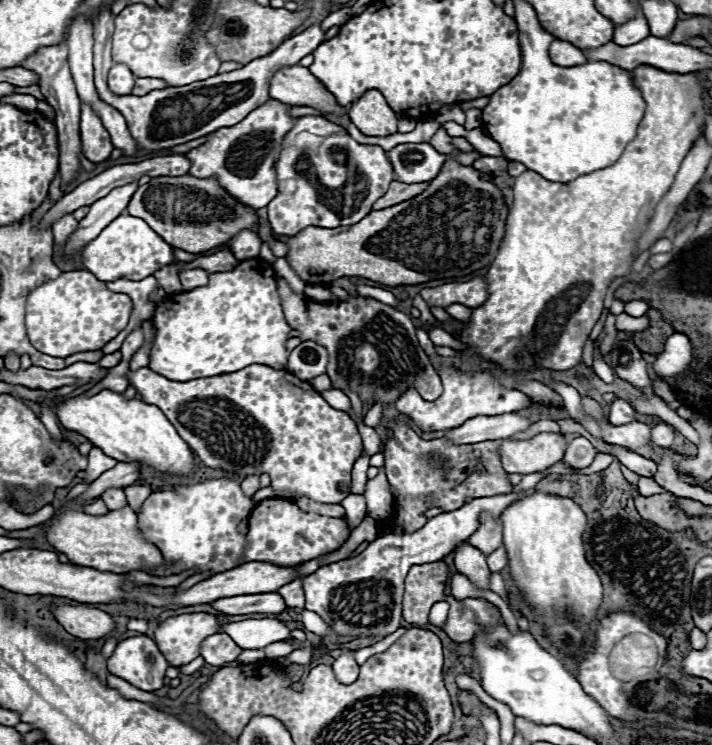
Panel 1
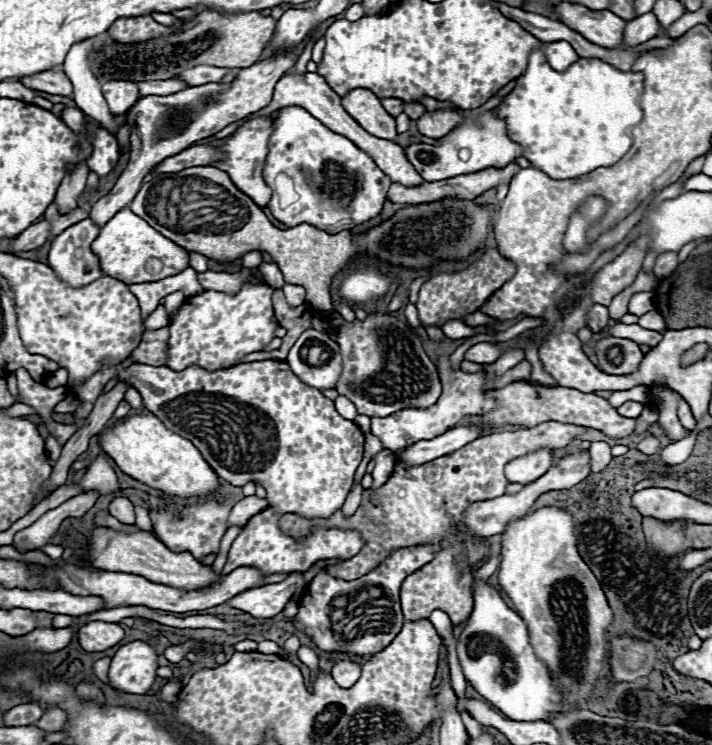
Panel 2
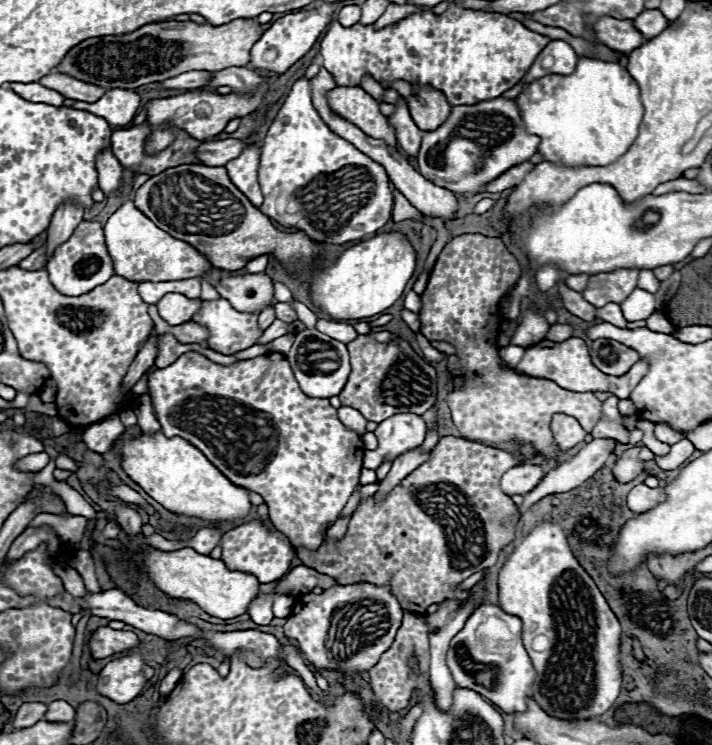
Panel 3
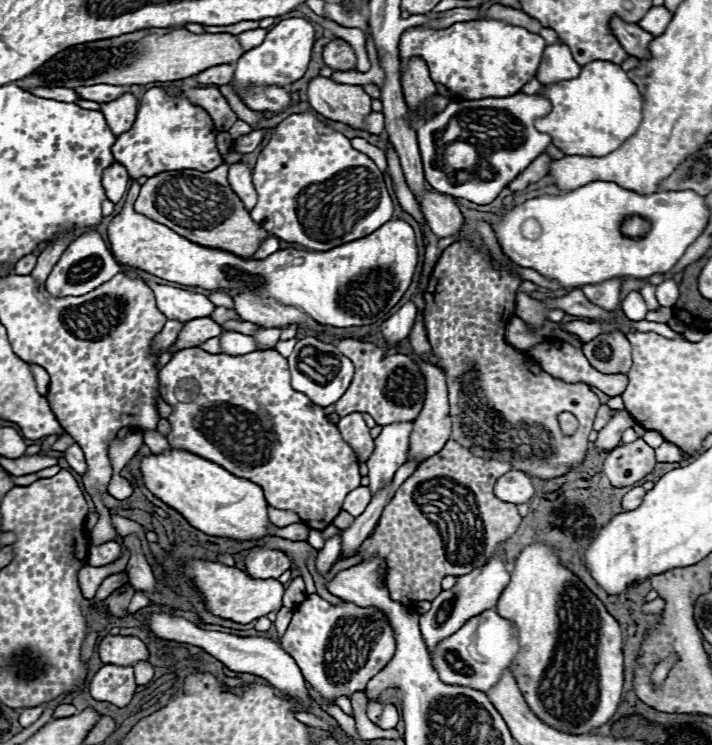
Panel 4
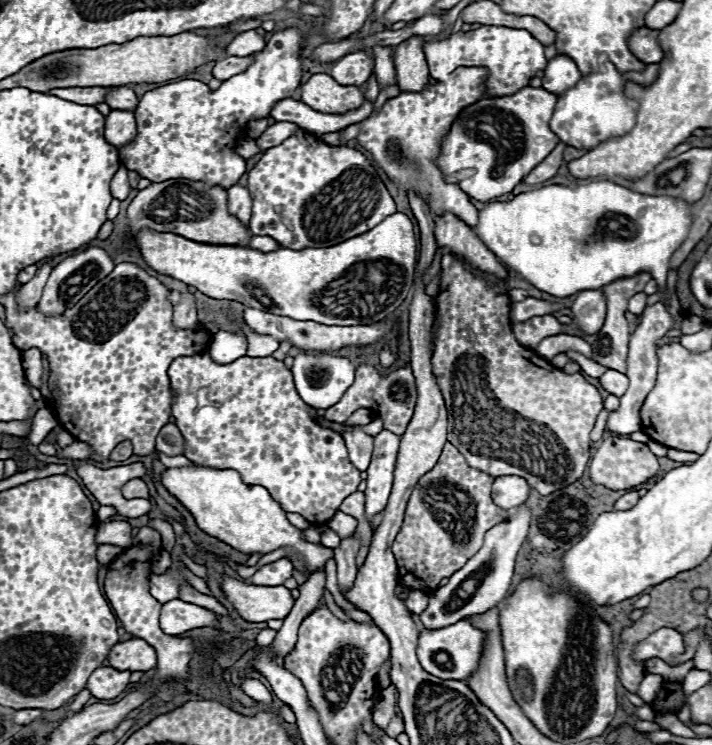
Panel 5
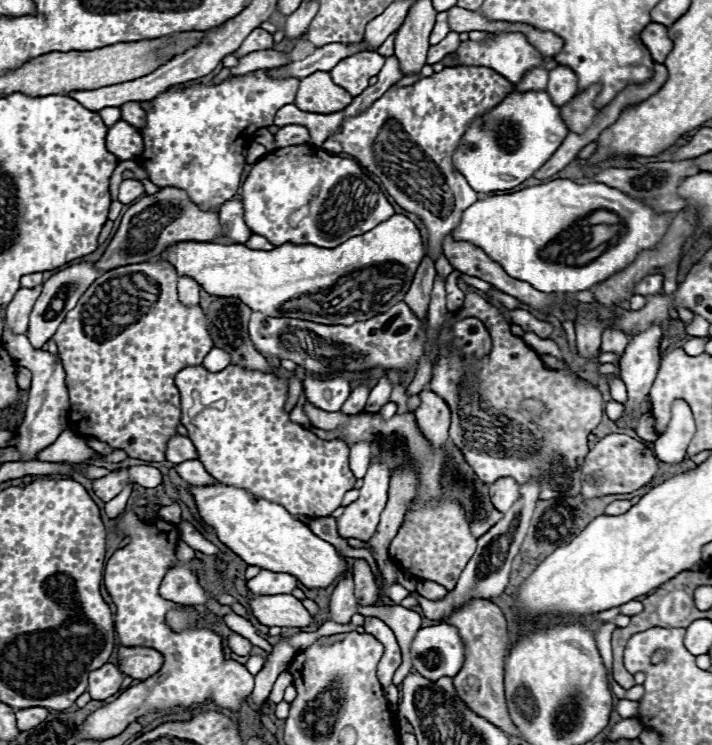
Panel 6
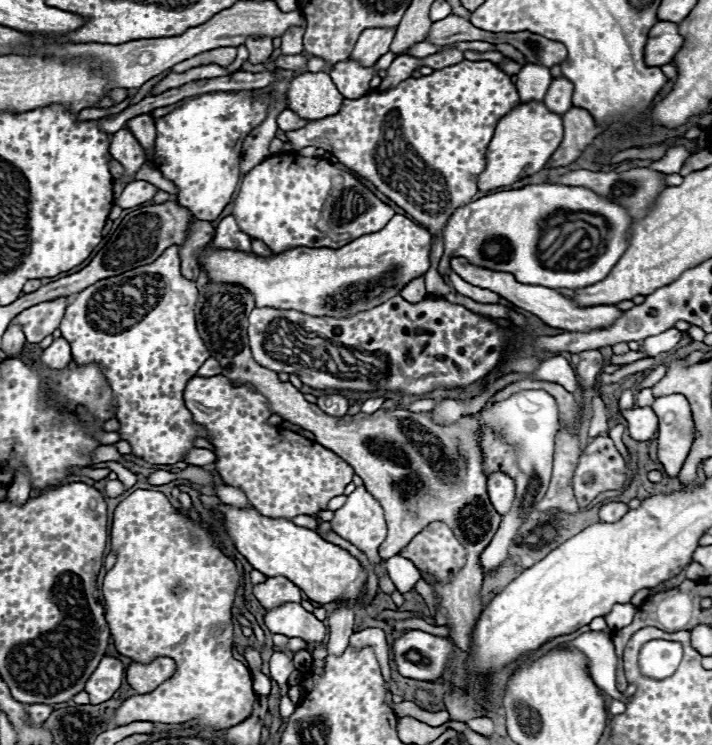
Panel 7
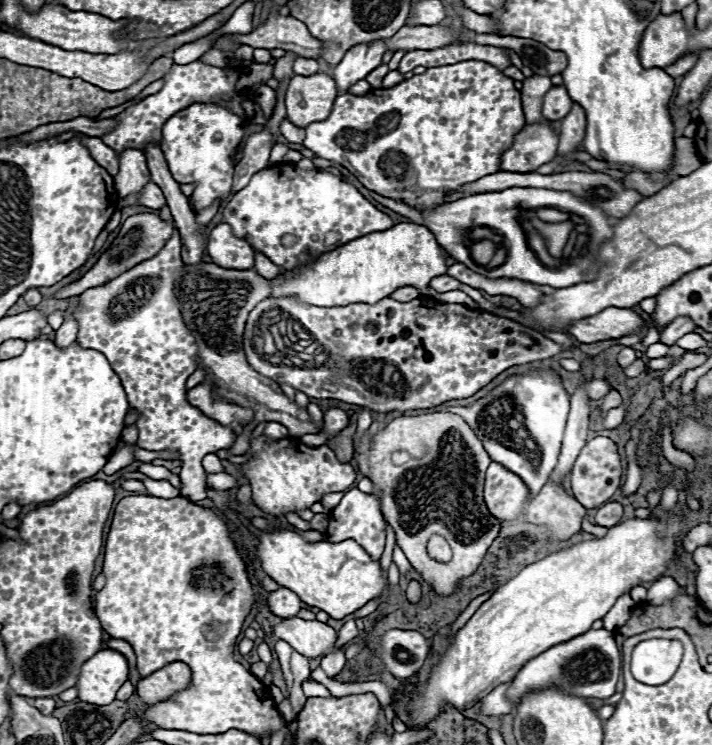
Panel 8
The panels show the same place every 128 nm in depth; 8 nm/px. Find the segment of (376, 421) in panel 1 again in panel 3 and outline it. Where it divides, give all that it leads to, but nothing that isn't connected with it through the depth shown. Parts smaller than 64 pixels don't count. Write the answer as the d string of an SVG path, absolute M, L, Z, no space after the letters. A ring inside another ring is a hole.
M508 344L508 346L502 348L502 360L504 360L508 366L516 366L516 364L520 362L522 354L524 354L524 348L520 348L520 346ZM396 414L380 422L374 430L378 436L378 448L364 452L364 468L378 470L386 460L396 460L396 456L418 448L426 436L426 424L422 416L416 414Z

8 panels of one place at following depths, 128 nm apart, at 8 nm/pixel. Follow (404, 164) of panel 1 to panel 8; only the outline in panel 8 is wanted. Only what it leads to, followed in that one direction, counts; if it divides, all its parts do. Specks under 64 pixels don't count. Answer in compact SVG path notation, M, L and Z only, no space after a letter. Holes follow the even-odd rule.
M542 122L534 126L524 126L520 134L514 136L510 150L502 154L502 172L534 172L542 164L548 164L556 158L558 136L550 126Z

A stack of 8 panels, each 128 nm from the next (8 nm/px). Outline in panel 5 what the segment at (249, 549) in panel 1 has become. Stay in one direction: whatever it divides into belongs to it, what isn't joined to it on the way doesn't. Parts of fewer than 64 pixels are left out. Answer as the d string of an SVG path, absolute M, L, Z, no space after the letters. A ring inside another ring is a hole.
M282 558L282 560L276 560L276 562L268 564L268 566L262 566L250 578L250 582L256 584L256 586L282 586L288 578L292 578L292 572L294 572L292 562Z

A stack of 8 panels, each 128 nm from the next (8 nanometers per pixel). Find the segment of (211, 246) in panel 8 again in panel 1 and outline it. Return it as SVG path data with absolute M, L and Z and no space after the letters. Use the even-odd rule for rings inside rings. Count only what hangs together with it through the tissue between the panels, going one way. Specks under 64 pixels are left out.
M272 100L252 110L242 122L212 132L206 144L192 148L186 154L192 160L190 174L196 178L216 176L236 200L254 210L268 206L268 202L278 194L274 164L280 154L280 142L294 122L288 108L290 106Z

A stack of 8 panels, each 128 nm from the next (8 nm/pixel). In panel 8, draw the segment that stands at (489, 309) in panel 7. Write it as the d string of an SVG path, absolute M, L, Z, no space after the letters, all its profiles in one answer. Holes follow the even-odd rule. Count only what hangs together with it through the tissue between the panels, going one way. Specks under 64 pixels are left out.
M460 290L442 292L442 294L436 296L436 300L442 302L442 304L464 304L464 306L470 306L470 308L478 308L476 302L474 302L470 296L466 296L464 292L460 292Z

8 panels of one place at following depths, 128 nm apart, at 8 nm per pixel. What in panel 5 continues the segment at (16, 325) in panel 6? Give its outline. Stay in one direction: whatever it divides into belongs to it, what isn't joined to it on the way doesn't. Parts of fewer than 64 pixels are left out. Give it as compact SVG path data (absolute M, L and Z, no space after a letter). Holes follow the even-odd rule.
M42 264L38 268L36 276L30 282L20 286L20 290L16 294L16 304L20 304L20 308L34 308L38 304L38 300L42 296L42 288L50 276L50 270L52 270L50 264Z

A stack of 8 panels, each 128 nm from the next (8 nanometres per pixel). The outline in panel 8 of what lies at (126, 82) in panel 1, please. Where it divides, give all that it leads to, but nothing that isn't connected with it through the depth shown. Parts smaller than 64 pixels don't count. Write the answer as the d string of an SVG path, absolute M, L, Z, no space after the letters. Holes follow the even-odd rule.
M124 150L120 154L120 172L114 176L114 186L120 198L140 194L150 182L146 156L142 150Z

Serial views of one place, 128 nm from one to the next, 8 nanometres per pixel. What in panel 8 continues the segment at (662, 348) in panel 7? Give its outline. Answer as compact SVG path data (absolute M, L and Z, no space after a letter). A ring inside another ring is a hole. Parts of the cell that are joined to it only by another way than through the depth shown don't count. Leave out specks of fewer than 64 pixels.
M678 316L676 320L672 320L672 324L668 324L660 336L662 336L662 344L668 344L672 346L678 338L682 338L684 334L690 334L694 332L696 324L692 324L692 320L688 320L688 316Z

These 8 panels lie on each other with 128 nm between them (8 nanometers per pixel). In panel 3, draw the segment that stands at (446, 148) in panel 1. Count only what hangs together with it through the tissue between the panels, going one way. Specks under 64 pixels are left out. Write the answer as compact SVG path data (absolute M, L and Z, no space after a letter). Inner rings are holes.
M410 84L412 94L406 98L412 120L420 130L436 130L450 114L450 104L442 92L436 92L432 86Z

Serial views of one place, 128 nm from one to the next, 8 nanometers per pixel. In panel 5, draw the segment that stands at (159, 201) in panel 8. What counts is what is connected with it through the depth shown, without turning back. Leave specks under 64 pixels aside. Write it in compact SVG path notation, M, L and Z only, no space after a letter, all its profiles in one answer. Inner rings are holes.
M120 166L120 170L114 174L114 178L110 182L110 190L112 190L112 196L118 200L126 200L128 194L132 192L132 186L128 184L128 174L126 174L124 166Z

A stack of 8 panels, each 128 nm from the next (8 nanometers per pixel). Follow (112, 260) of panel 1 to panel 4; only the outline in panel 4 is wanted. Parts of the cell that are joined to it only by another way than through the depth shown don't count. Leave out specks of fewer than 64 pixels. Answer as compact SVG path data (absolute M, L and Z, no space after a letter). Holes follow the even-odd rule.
M132 180L122 212L114 216L108 226L112 254L120 264L146 270L168 282L198 286L210 292L232 290L232 294L264 294L284 306L298 308L320 324L348 328L368 326L384 320L388 312L398 304L402 294L408 290L416 270L418 250L414 230L402 218L392 218L376 232L326 252L304 252L286 248L270 254L264 260L254 260L240 258L218 248L194 244L188 238L178 236L170 228L142 214L136 214L134 200L138 192L140 184Z

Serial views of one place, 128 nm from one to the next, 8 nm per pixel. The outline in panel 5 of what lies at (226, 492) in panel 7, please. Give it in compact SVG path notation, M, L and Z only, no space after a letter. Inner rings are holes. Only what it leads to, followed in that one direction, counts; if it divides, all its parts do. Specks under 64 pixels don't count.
M158 452L158 456L160 456L160 462L162 462L166 468L184 468L184 464L192 464L186 456L164 456L164 454L160 454L160 452Z

